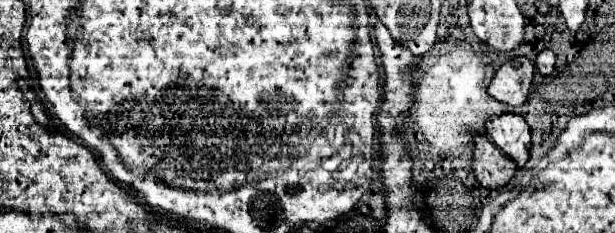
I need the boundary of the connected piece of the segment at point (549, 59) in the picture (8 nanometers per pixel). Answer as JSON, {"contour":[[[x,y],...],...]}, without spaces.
{"contour":[[[543,49],[539,55],[537,55],[537,61],[535,61],[535,67],[541,75],[551,75],[553,73],[553,65],[555,65],[555,53],[551,49]]]}

